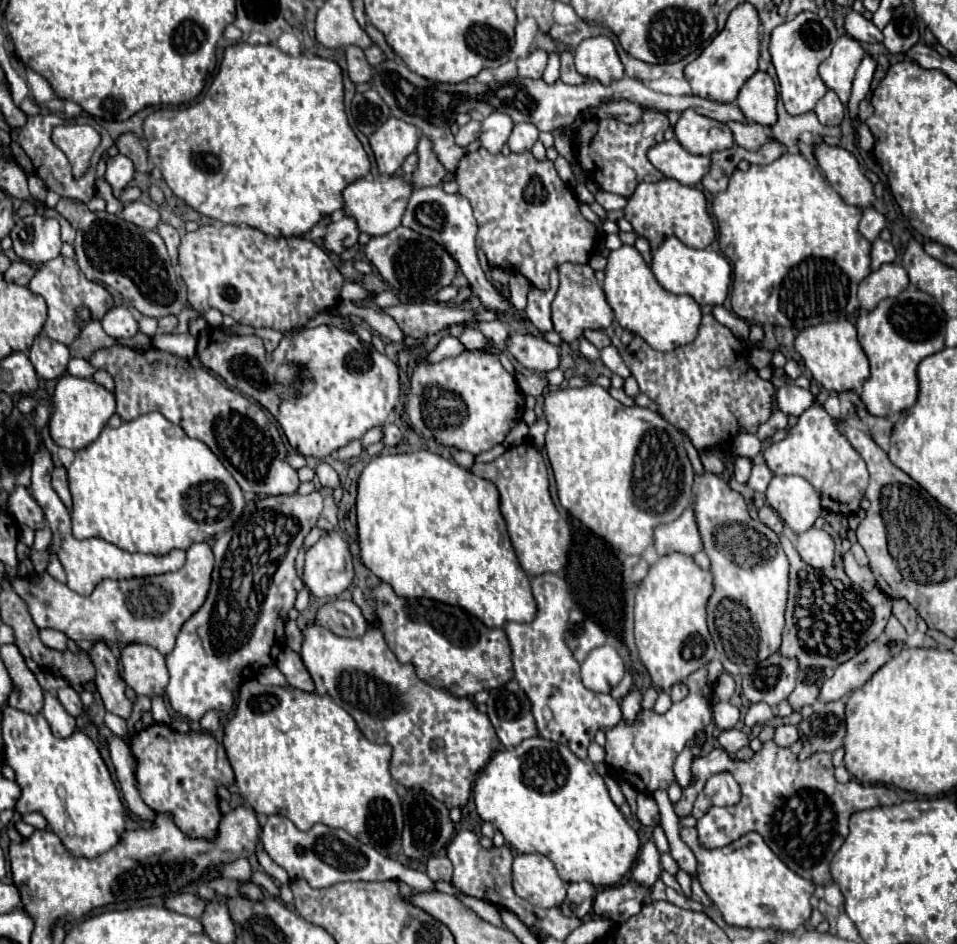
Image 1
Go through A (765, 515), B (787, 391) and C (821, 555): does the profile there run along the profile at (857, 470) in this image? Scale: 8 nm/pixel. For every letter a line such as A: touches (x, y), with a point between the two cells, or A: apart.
A: apart
B: touches (805, 409)
C: apart

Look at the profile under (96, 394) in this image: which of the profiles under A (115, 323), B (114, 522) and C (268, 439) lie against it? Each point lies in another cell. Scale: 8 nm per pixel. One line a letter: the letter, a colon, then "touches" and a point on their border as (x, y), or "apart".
A: apart
B: touches (94, 440)
C: touches (115, 400)

